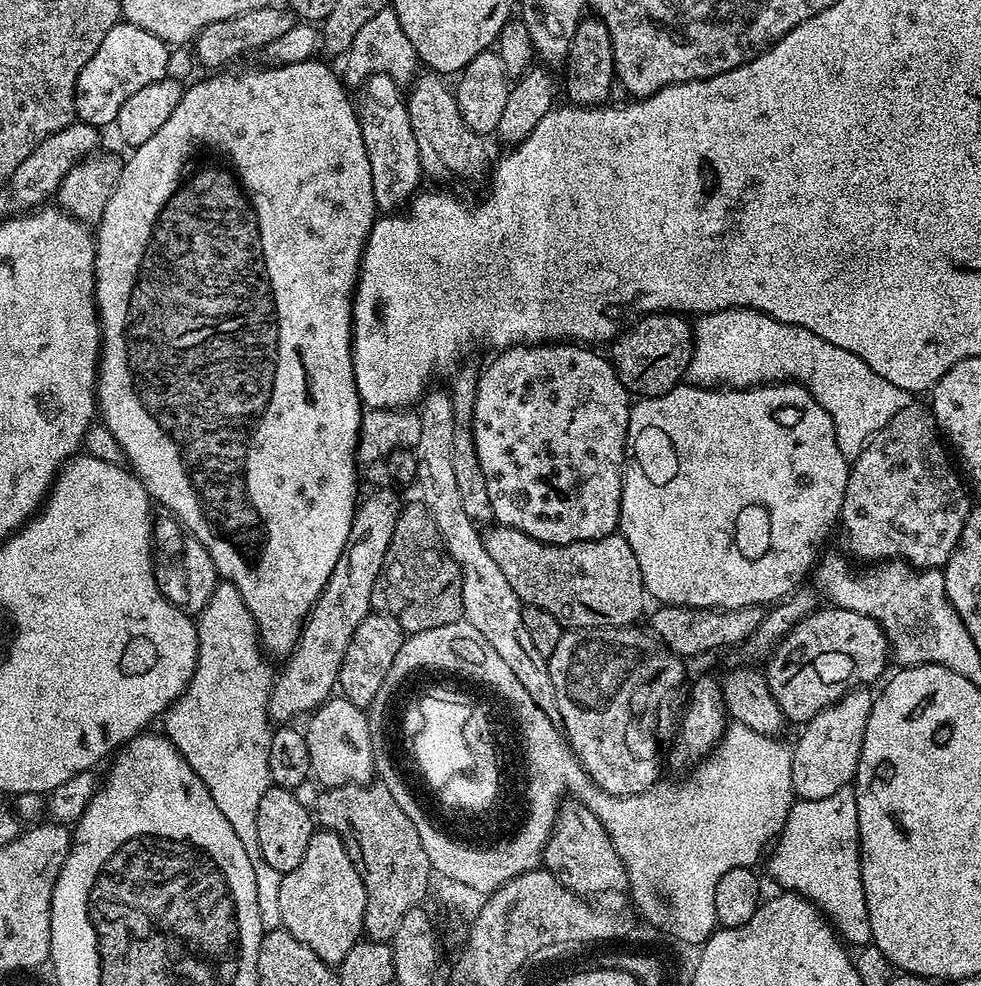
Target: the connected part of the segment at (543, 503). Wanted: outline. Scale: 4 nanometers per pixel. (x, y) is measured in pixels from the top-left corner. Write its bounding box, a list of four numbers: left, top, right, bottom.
[472,342,632,544]

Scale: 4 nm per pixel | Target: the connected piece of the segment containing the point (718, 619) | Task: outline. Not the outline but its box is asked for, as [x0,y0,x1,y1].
[650,604,765,658]

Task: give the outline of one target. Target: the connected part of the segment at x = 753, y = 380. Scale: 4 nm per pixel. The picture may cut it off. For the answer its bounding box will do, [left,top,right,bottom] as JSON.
[687,308,913,462]

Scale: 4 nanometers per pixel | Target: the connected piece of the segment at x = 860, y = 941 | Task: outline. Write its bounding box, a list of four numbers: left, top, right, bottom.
[768,787,872,949]

